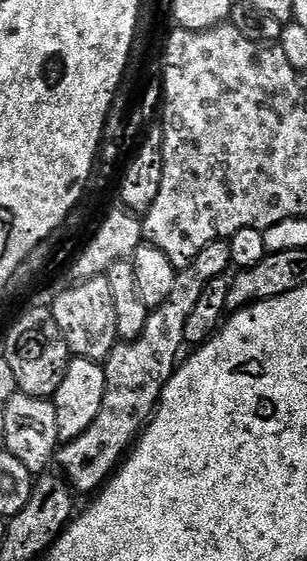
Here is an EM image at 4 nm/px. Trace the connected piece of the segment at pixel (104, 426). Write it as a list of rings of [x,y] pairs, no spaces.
[[[229,242],[210,243],[188,266],[179,270],[172,293],[168,293],[161,307],[151,310],[144,333],[135,339],[118,342],[104,360],[106,392],[100,417],[96,417],[83,435],[69,440],[56,456],[57,466],[62,466],[61,474],[75,492],[97,492],[118,470],[124,456],[150,422],[166,383],[175,373],[186,343],[184,325],[188,325],[188,317],[196,310],[208,281],[227,274],[231,267]]]

